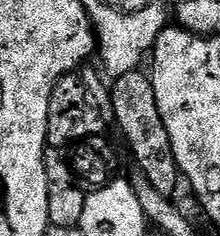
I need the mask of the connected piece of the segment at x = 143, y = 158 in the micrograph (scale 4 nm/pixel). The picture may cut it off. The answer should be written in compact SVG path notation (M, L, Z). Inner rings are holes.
M143 69L126 72L126 76L111 83L112 113L122 137L128 141L128 150L136 161L135 169L158 188L158 192L175 195L176 185L181 185L182 175L174 160L174 148L170 144L170 132L162 124L162 112L158 112L158 99L154 97L154 84Z

